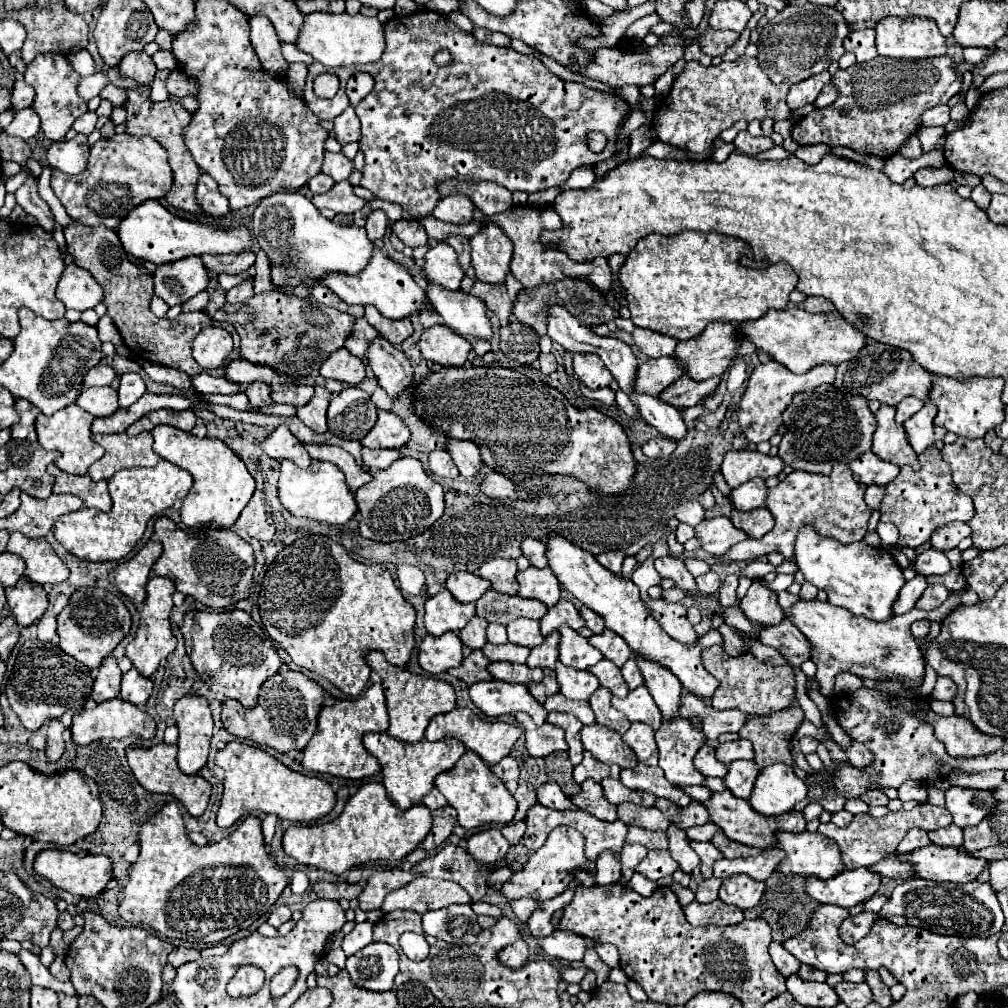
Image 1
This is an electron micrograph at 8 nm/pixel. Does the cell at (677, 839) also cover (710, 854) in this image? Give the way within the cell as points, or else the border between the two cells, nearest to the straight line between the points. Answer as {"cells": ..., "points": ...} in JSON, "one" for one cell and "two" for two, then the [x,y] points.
{"cells":"two","points":[[690,840],[690,846],[694,849],[694,852],[696,852],[696,854],[698,854],[699,856],[699,865]]}

